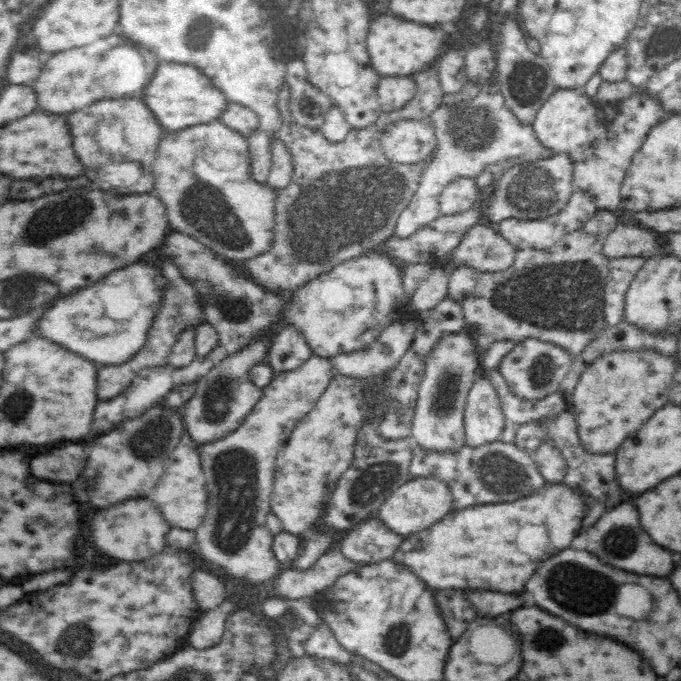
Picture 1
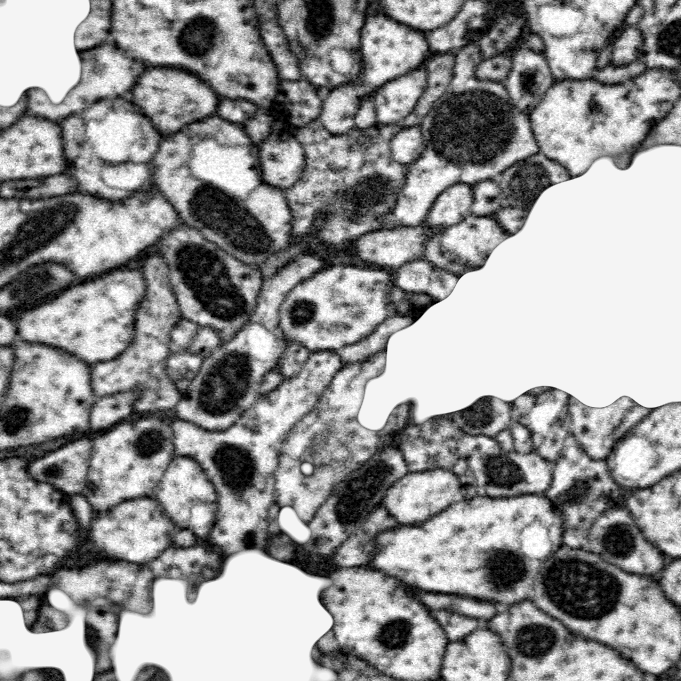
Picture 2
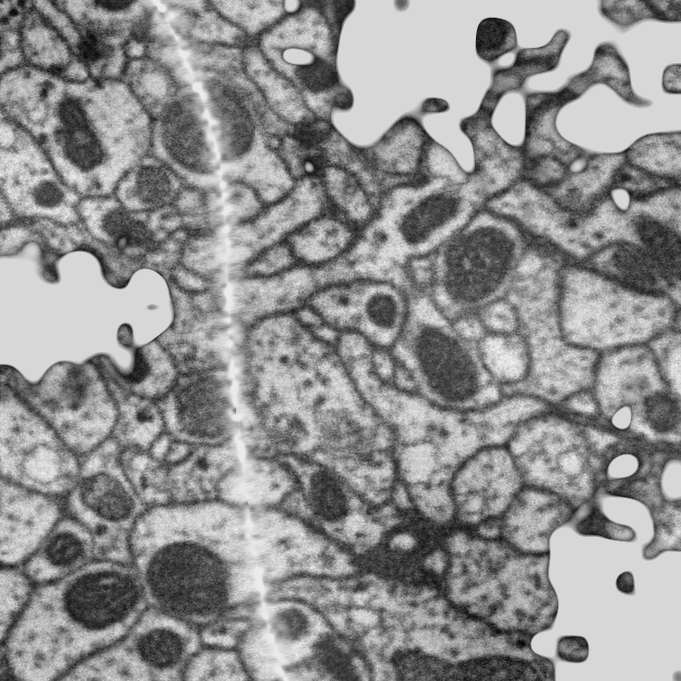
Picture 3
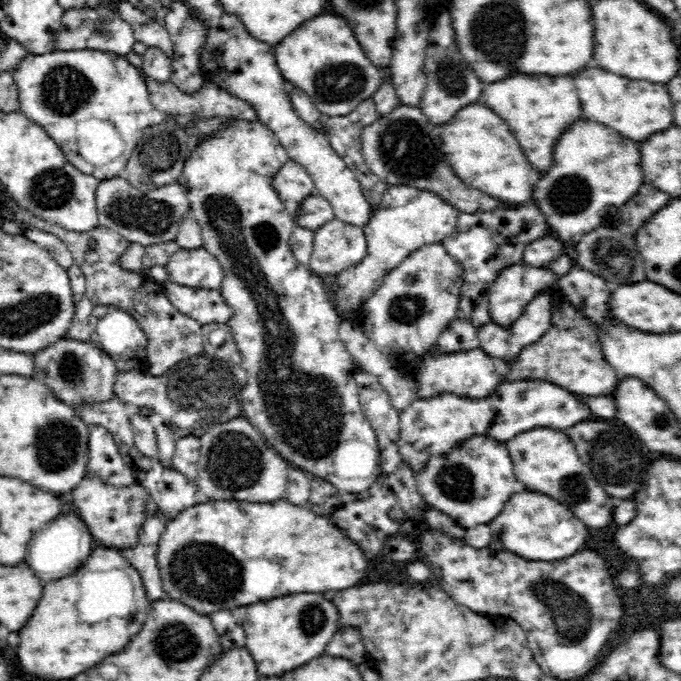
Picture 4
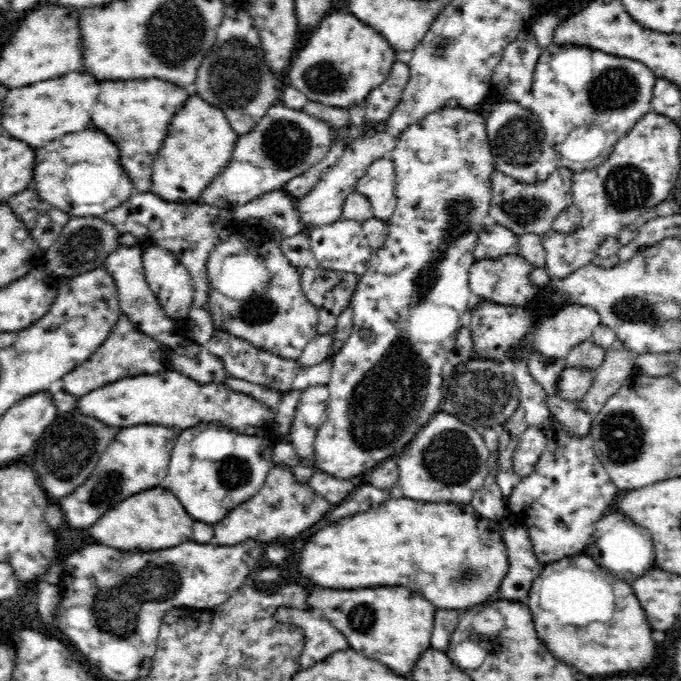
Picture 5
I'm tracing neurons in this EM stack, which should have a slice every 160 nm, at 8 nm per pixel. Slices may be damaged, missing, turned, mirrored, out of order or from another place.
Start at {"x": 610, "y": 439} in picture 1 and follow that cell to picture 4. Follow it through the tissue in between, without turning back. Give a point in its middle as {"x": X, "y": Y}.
{"x": 77, "y": 372}

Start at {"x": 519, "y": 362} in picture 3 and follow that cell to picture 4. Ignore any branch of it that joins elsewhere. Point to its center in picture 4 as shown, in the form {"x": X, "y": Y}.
{"x": 506, "y": 344}

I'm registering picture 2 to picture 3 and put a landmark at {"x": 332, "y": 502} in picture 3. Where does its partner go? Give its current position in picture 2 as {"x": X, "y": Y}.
{"x": 346, "y": 510}

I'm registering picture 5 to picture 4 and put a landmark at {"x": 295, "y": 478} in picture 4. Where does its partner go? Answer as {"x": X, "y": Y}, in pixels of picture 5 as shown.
{"x": 385, "y": 478}

